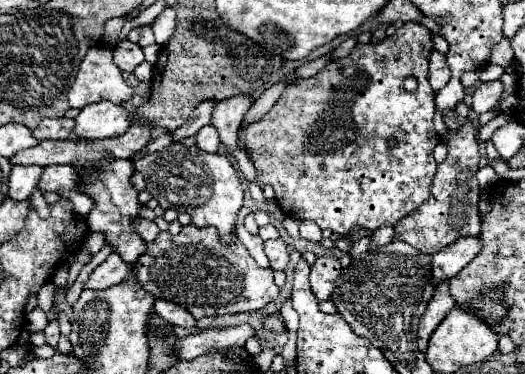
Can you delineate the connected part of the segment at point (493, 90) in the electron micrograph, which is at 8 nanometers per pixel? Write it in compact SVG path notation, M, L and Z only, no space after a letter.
M500 81L482 83L472 95L472 111L474 113L490 111L500 101L500 95L502 95L502 83Z

